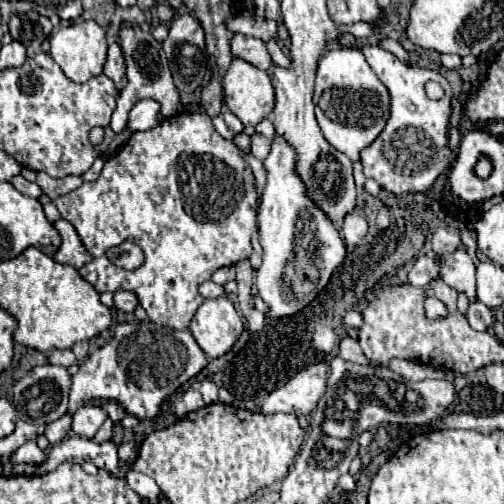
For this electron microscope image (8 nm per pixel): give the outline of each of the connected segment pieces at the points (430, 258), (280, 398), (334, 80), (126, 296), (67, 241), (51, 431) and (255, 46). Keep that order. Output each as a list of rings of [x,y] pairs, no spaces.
[[[427,252],[415,260],[415,264],[407,276],[407,284],[425,286],[431,280],[435,280],[437,276],[439,276],[439,256],[435,252]]]
[[[319,360],[305,370],[301,370],[295,378],[291,378],[285,386],[277,388],[263,400],[263,412],[291,412],[291,414],[309,414],[319,398],[327,390],[329,364]]]
[[[337,48],[319,60],[313,104],[327,142],[353,162],[359,160],[359,152],[377,138],[389,116],[389,92],[357,48]]]
[[[115,292],[113,300],[115,300],[115,308],[119,308],[123,312],[133,312],[135,306],[139,304],[131,292]]]
[[[57,220],[53,226],[61,236],[61,246],[53,258],[59,264],[69,264],[73,268],[81,268],[83,264],[87,264],[87,260],[91,260],[91,256],[87,256],[87,250],[83,248],[83,242],[79,240],[73,224],[69,224],[67,220]]]
[[[67,412],[62,418],[55,422],[49,423],[46,427],[44,435],[50,443],[56,443],[64,439],[71,429],[72,414]]]
[[[235,34],[231,38],[231,54],[235,58],[247,60],[249,64],[261,68],[261,70],[269,70],[271,68],[271,56],[265,50],[265,42],[253,36],[243,36],[243,34]]]

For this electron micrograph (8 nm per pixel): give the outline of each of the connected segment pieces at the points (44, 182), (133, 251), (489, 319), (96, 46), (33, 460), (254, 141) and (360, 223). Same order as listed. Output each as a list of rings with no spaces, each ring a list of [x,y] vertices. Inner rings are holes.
[[[45,172],[37,174],[37,186],[43,190],[43,194],[47,194],[51,200],[55,196],[63,196],[67,192],[73,192],[75,188],[79,188],[79,184],[83,184],[81,176],[65,176],[65,178],[51,178]]]
[[[123,242],[119,246],[119,258],[117,258],[117,250],[113,250],[109,254],[111,254],[111,258],[119,260],[119,266],[125,268],[125,270],[137,270],[143,264],[143,260],[145,260],[143,250],[137,244],[133,244],[133,242]]]
[[[475,300],[469,304],[467,320],[475,330],[487,330],[493,324],[493,310],[487,308],[483,302]]]
[[[93,20],[77,22],[71,26],[61,28],[57,34],[51,38],[51,58],[61,66],[65,76],[73,82],[87,82],[93,76],[99,76],[103,72],[105,56],[107,56],[107,40],[105,40],[105,30],[95,24]]]
[[[27,440],[13,456],[11,456],[11,460],[9,460],[9,464],[5,464],[3,466],[3,474],[7,474],[7,476],[11,476],[11,468],[13,468],[13,464],[17,464],[17,462],[27,462],[27,464],[41,464],[45,460],[45,452],[43,450],[39,450],[39,446],[37,446],[37,442],[35,440]]]
[[[253,134],[251,136],[251,154],[259,160],[263,160],[269,152],[269,140],[263,134]]]
[[[347,214],[341,230],[345,236],[347,248],[353,248],[353,246],[359,245],[369,232],[369,220],[365,216],[359,216],[359,214]]]

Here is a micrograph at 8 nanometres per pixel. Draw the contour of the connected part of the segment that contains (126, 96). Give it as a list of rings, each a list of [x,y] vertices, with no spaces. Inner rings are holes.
[[[123,26],[119,30],[119,46],[123,50],[123,58],[125,58],[125,70],[127,70],[127,86],[119,92],[117,98],[117,108],[112,114],[110,128],[116,133],[122,132],[127,125],[127,112],[133,108],[135,102],[139,102],[141,98],[153,98],[155,102],[159,102],[161,112],[165,118],[173,116],[179,110],[179,92],[173,84],[171,78],[171,70],[167,66],[167,58],[165,52],[161,48],[161,44],[151,36],[151,32],[143,32],[139,28],[129,28]]]

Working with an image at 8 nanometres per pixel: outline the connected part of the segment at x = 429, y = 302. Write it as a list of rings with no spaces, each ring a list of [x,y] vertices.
[[[427,298],[425,300],[425,312],[427,312],[427,316],[431,316],[431,318],[439,318],[439,316],[445,316],[445,308],[443,308],[443,302],[439,302],[439,300],[435,300],[435,298]]]

